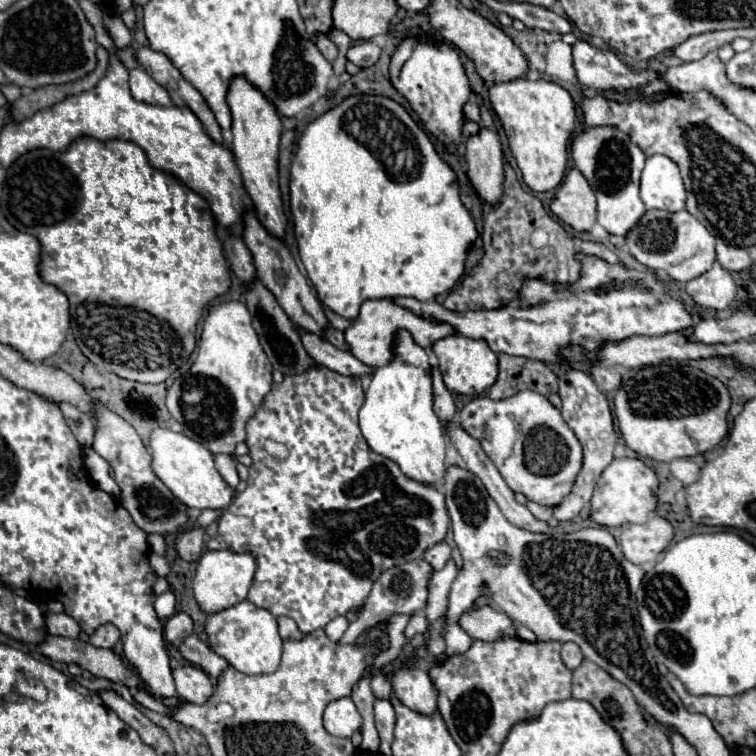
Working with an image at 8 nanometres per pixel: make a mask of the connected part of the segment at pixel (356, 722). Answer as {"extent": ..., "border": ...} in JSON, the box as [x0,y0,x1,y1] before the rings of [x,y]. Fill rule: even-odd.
{"extent":[324,697,362,737],"border":[[[350,697],[328,703],[324,711],[324,727],[336,737],[350,737],[356,729],[362,727],[362,717]]]}

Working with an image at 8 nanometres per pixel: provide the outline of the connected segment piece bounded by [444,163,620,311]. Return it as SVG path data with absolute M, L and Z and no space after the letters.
M506 163L504 195L496 207L492 207L484 217L484 257L472 271L450 291L444 307L450 311L470 311L470 309L496 309L518 295L520 281L524 277L546 277L556 283L572 283L578 279L580 263L574 261L574 253L590 253L606 259L608 263L618 263L620 259L602 243L592 243L574 237L566 231L554 217L550 217L540 199L524 191L518 183L514 169Z

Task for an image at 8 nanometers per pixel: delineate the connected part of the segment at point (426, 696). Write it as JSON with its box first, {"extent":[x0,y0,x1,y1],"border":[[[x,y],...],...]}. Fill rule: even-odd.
{"extent":[392,663,436,715],"border":[[[404,663],[404,667],[396,669],[392,675],[392,687],[396,697],[416,713],[432,715],[436,713],[436,689],[428,677],[428,673],[418,667]]]}

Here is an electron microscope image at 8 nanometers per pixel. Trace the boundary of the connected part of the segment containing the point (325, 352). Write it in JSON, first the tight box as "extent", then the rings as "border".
{"extent":[302,333,374,377],"border":[[[302,333],[302,341],[312,359],[316,359],[320,365],[324,365],[340,375],[366,377],[366,375],[372,375],[372,371],[374,371],[372,367],[364,365],[362,361],[356,361],[356,357],[352,357],[352,353],[336,349],[334,345],[330,345],[328,341],[324,341],[318,335]]]}

